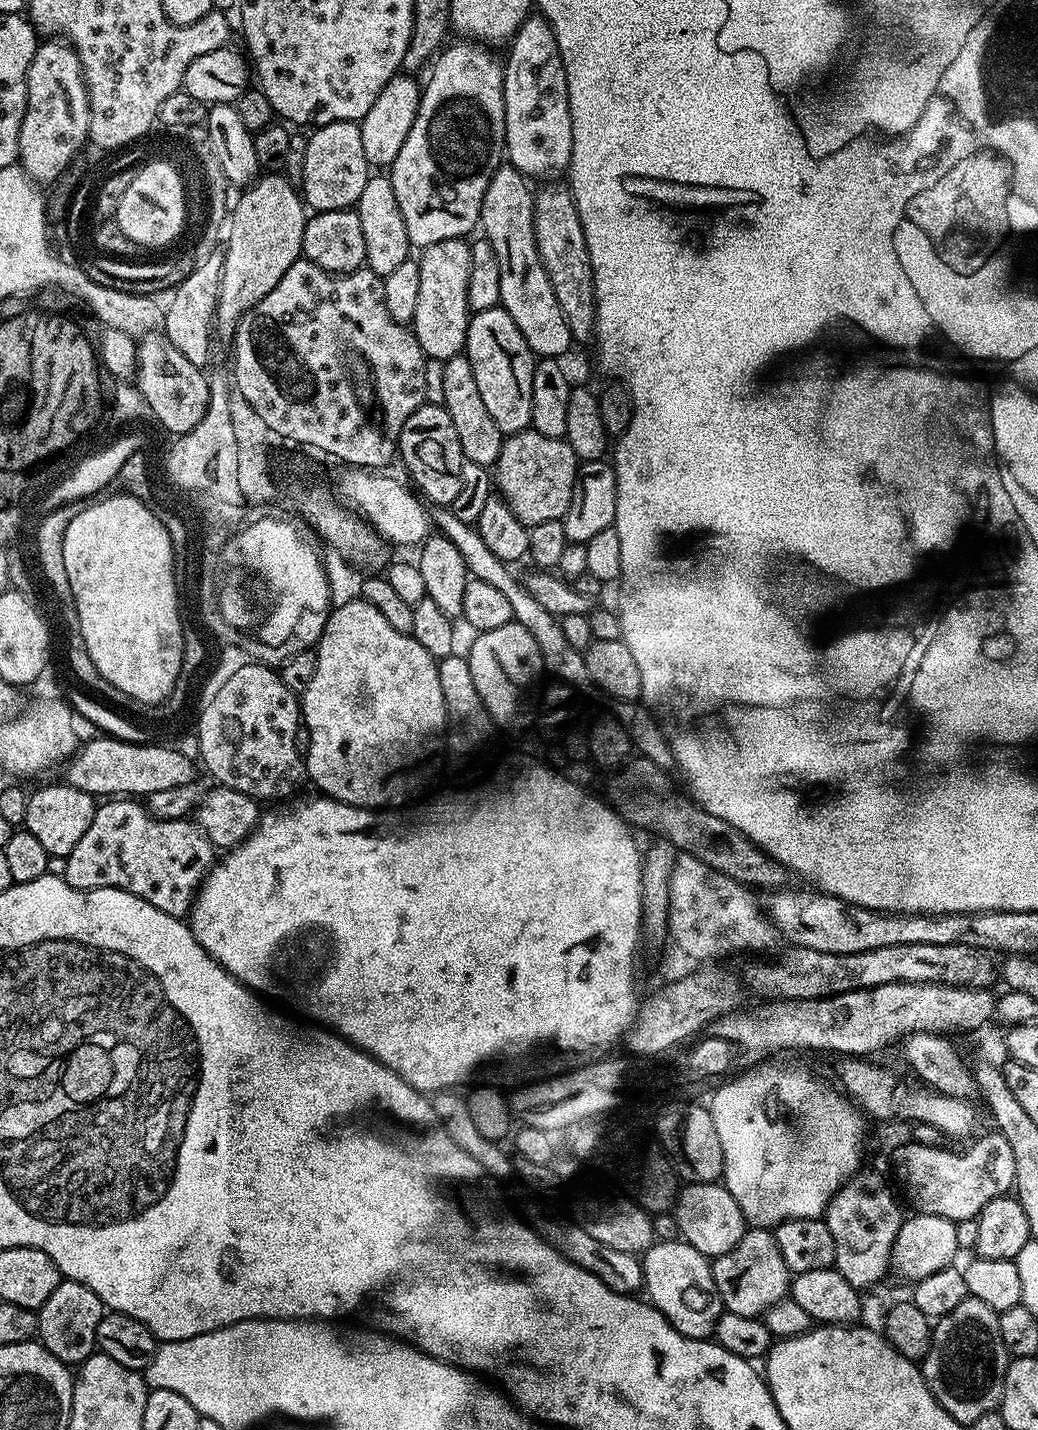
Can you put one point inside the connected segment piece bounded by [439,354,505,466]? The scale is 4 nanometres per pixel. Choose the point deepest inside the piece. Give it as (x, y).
(481, 441)

